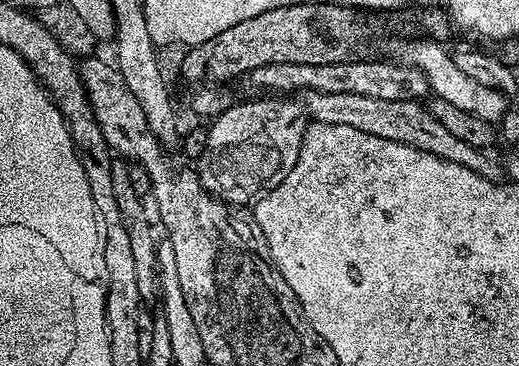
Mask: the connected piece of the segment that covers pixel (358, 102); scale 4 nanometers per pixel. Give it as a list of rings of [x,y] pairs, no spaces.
[[[307,92],[304,96],[304,111],[313,123],[352,126],[352,130],[364,130],[364,134],[376,134],[376,138],[388,138],[388,142],[400,142],[404,146],[424,150],[441,160],[468,166],[468,170],[480,174],[485,180],[498,182],[503,179],[502,168],[496,161],[489,160],[485,151],[468,146],[468,142],[460,142],[452,130],[447,130],[430,113],[425,103],[417,100],[384,102],[384,98],[367,98],[364,94]]]

